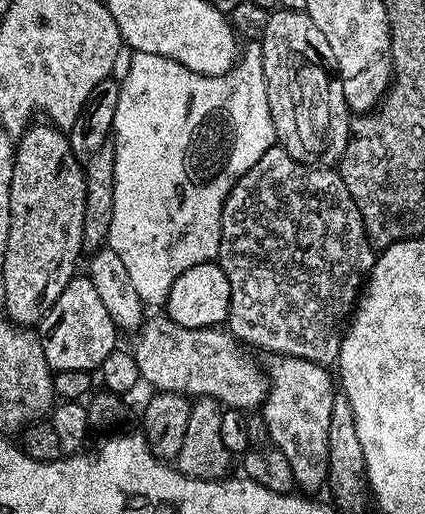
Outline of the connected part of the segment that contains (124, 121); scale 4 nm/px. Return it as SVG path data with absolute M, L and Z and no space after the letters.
M254 43L241 50L240 56L235 60L227 73L219 77L200 75L196 71L188 71L180 63L168 59L164 55L152 55L151 53L134 53L131 56L130 66L126 69L126 78L120 81L120 99L116 103L116 119L114 120L114 131L112 144L114 146L114 158L116 159L116 191L114 192L114 210L112 211L112 227L110 228L109 248L120 255L124 267L128 270L128 279L132 279L132 287L136 287L136 295L147 306L161 306L166 300L169 288L182 272L187 271L196 264L205 261L213 262L218 255L218 244L220 243L219 231L222 230L222 208L226 197L232 191L232 187L245 175L275 144L274 124L272 115L268 111L268 91L264 83L264 71L262 70L262 46Z

